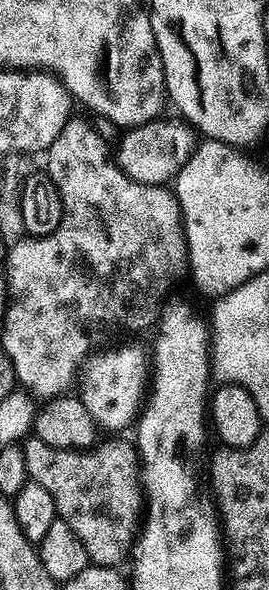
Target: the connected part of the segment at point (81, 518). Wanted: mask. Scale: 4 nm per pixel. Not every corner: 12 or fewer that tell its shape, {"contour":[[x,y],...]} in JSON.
{"contour":[[131,442],[22,445],[93,565],[132,552],[144,509]]}

